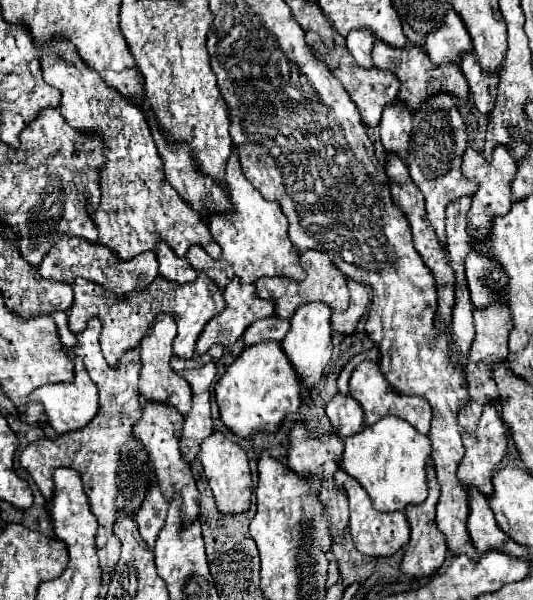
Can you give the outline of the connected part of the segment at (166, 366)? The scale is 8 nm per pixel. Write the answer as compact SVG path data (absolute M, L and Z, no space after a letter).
M160 313L154 319L152 329L148 331L148 335L144 335L144 339L140 341L140 357L142 357L142 369L140 369L140 395L144 399L154 399L154 401L162 401L162 403L170 403L174 405L182 415L188 415L190 411L190 401L192 401L192 391L188 387L188 381L178 375L172 367L170 367L170 357L172 357L172 343L176 337L176 321L172 319L172 315L164 315Z

